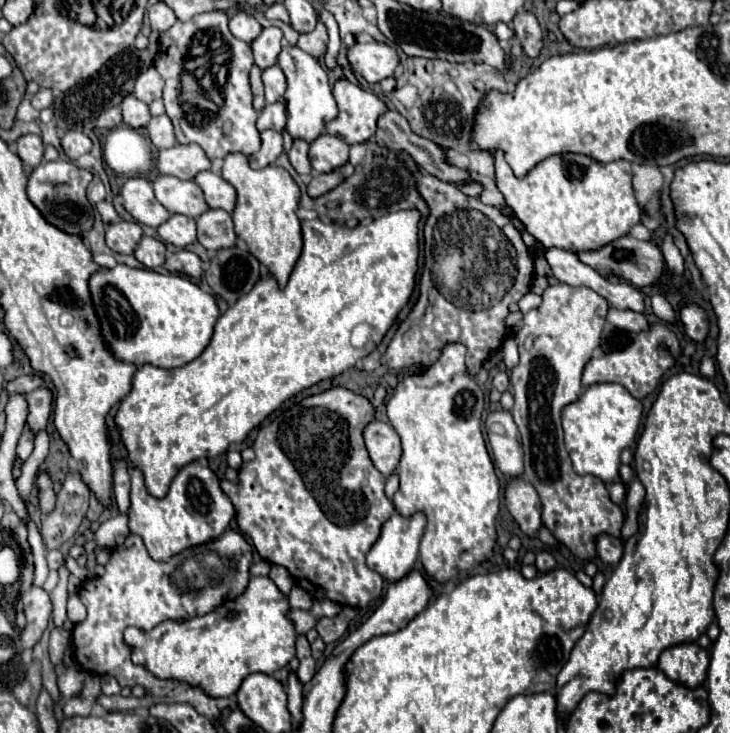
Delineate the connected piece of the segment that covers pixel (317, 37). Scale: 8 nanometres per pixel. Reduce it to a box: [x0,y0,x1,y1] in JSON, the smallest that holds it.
[298,23,328,57]

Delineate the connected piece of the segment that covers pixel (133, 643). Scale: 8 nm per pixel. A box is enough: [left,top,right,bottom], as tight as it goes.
[124,577,296,697]

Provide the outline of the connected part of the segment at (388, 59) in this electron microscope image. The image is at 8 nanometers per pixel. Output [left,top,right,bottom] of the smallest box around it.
[346,41,398,83]

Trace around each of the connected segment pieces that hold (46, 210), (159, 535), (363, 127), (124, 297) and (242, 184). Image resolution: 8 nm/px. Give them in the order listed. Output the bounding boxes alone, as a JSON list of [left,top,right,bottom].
[[28,161,94,235],[128,461,234,561],[326,79,388,145],[90,265,220,369],[222,153,302,289]]

